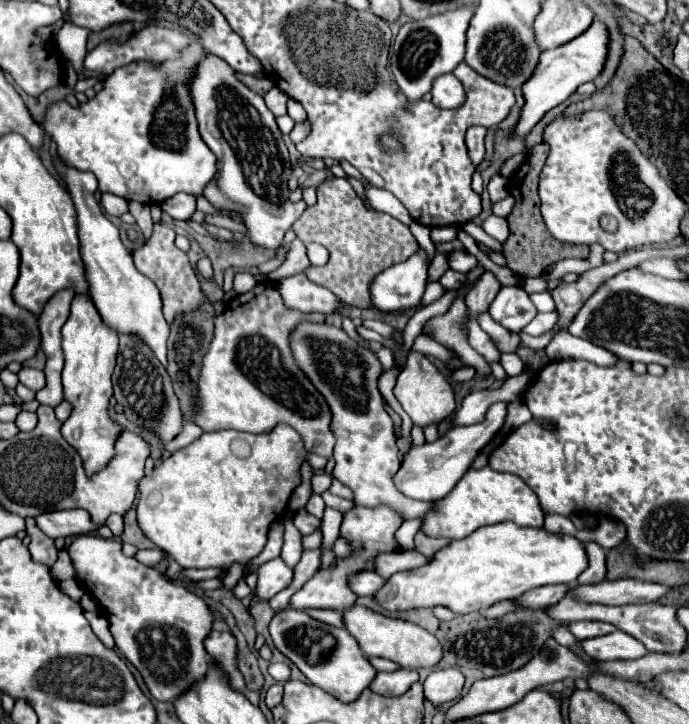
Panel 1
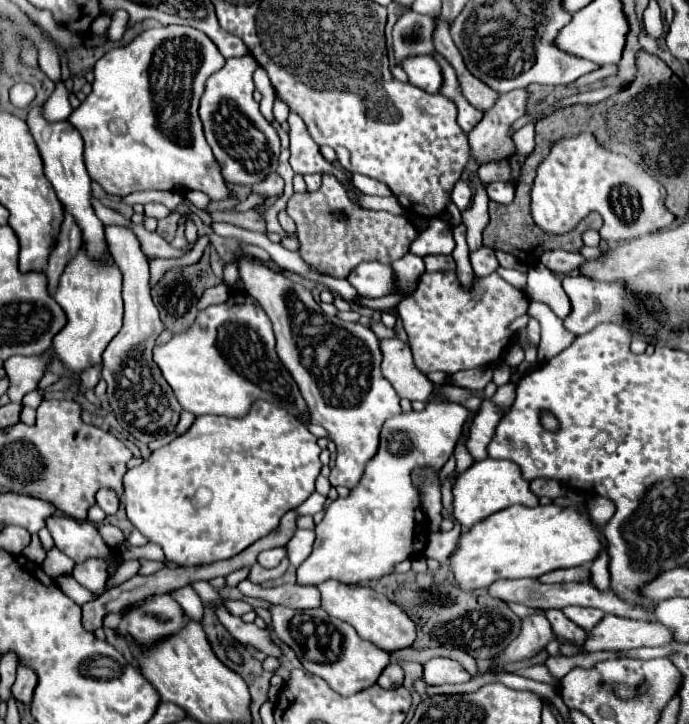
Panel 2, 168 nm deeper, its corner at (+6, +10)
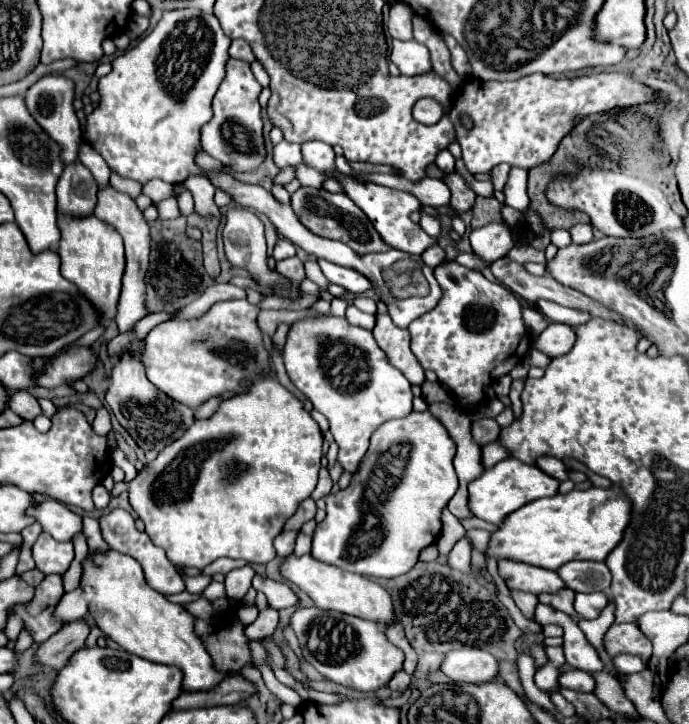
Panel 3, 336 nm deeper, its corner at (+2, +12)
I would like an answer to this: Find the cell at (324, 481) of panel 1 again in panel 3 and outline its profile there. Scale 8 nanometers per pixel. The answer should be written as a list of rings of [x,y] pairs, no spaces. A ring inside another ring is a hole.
[[[322,468],[322,470],[320,470],[320,482],[318,482],[316,490],[312,492],[312,498],[314,498],[314,500],[324,498],[324,496],[328,496],[328,494],[330,494],[330,490],[332,490],[330,474],[328,474],[328,470],[326,470],[326,468]]]

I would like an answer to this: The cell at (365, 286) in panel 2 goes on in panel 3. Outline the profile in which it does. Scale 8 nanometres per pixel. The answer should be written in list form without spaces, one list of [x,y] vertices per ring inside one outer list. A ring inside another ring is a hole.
[[[318,260],[318,264],[320,264],[324,276],[332,284],[338,284],[338,286],[354,292],[354,294],[362,294],[362,292],[372,290],[372,282],[364,274],[360,274],[358,270],[354,270],[354,268],[336,266],[336,264],[328,262],[328,260]]]

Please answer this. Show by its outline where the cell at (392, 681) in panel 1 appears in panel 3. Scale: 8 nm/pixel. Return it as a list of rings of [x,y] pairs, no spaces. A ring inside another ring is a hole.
[[[404,670],[396,672],[396,674],[392,676],[392,680],[388,682],[390,690],[406,690],[406,688],[408,688],[408,684],[410,684],[410,676],[408,676]]]

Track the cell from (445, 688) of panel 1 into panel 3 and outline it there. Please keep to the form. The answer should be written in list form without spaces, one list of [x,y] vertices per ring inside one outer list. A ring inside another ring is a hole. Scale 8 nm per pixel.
[[[478,648],[452,650],[440,662],[440,670],[452,682],[490,682],[498,672],[498,662]]]

